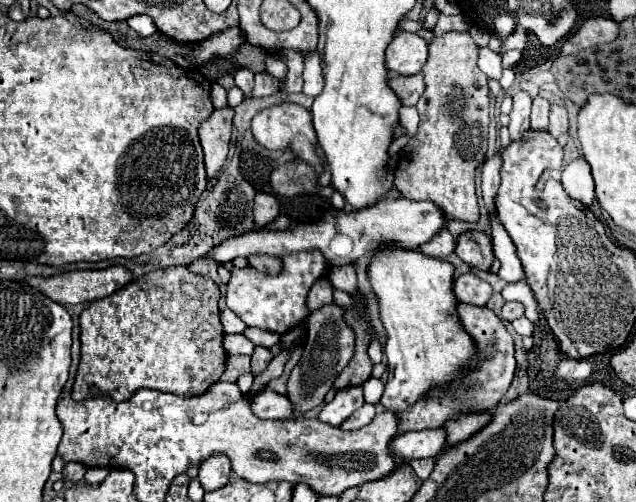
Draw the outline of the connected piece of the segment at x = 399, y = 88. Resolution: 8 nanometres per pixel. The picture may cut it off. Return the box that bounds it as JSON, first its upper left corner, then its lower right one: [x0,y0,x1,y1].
[389,71,425,105]

